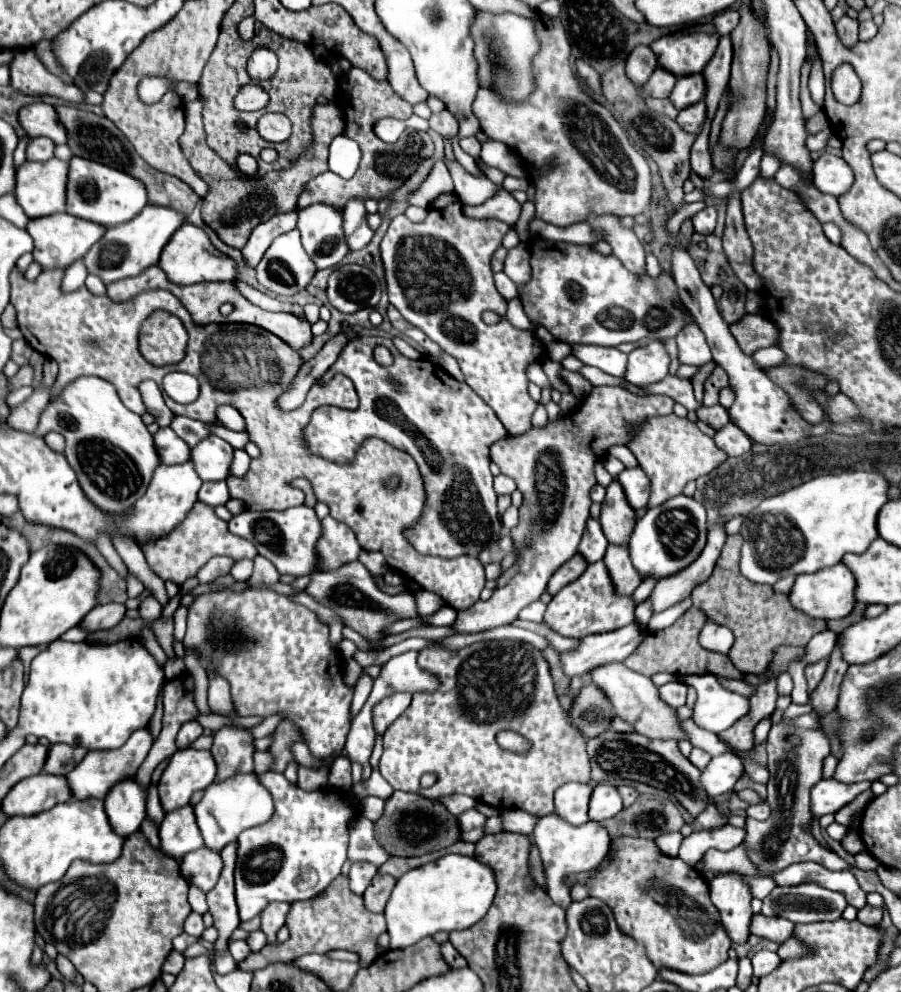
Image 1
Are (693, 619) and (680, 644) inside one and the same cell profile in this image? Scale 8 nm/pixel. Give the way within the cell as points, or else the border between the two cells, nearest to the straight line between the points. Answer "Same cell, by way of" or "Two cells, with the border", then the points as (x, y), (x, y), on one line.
Same cell, by way of (686, 628)

